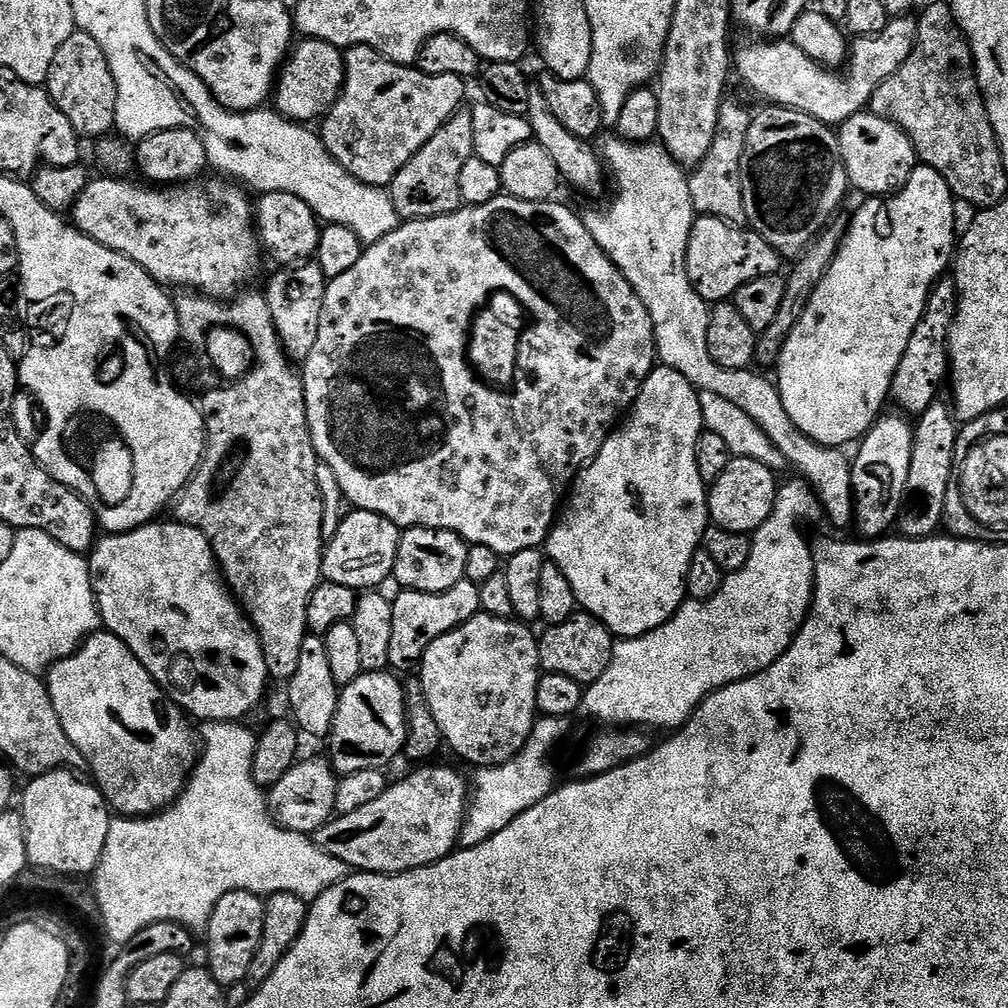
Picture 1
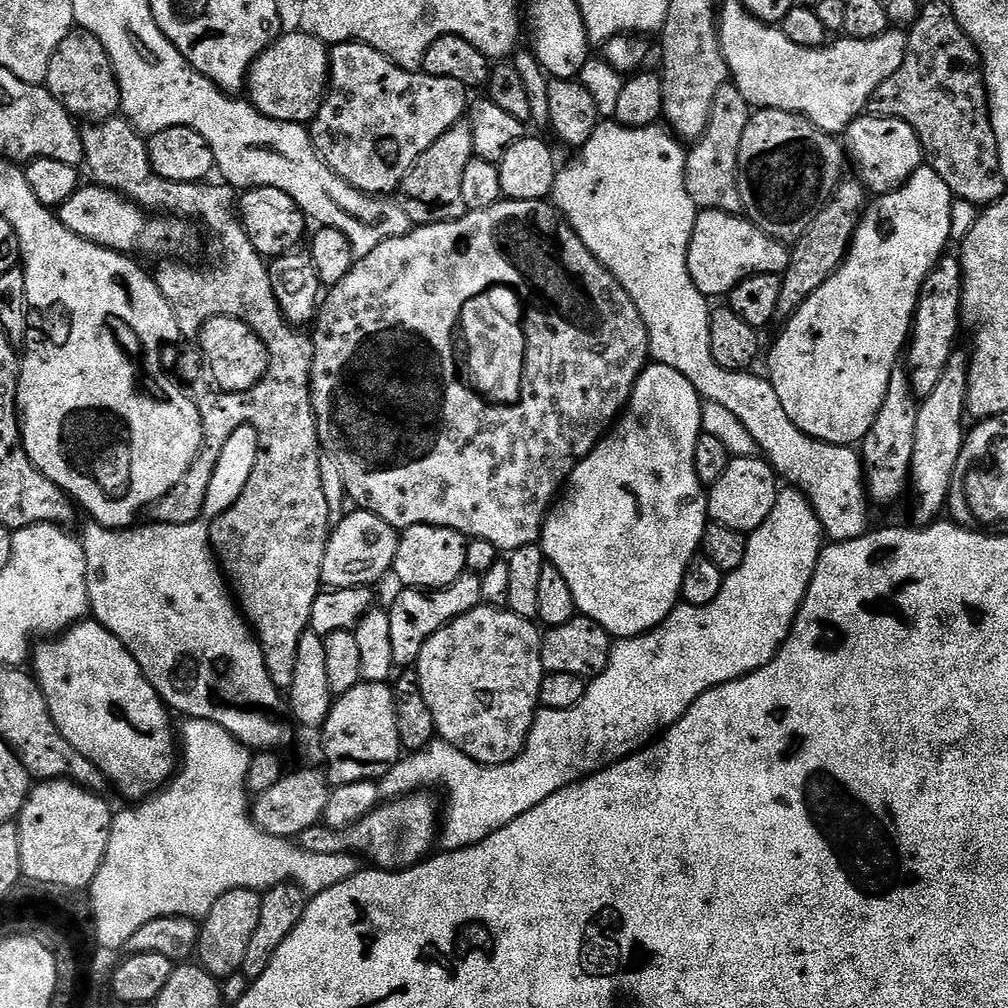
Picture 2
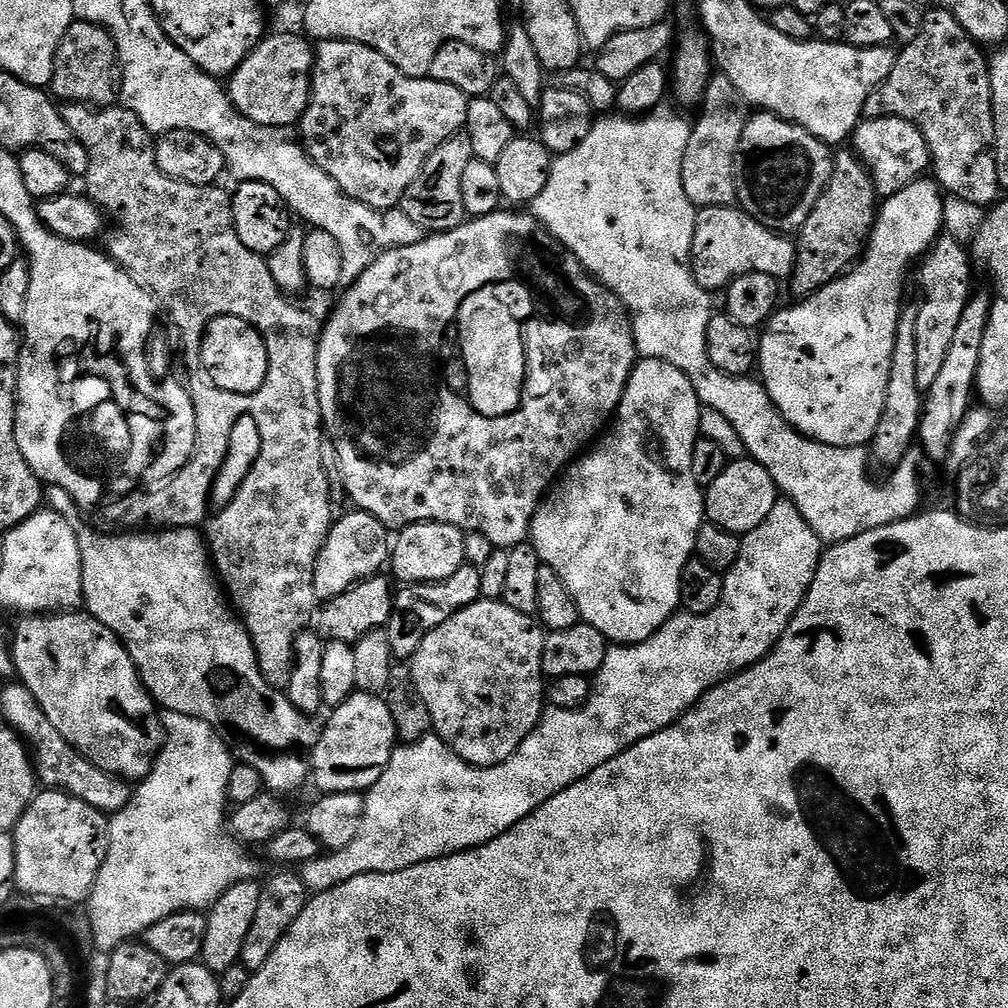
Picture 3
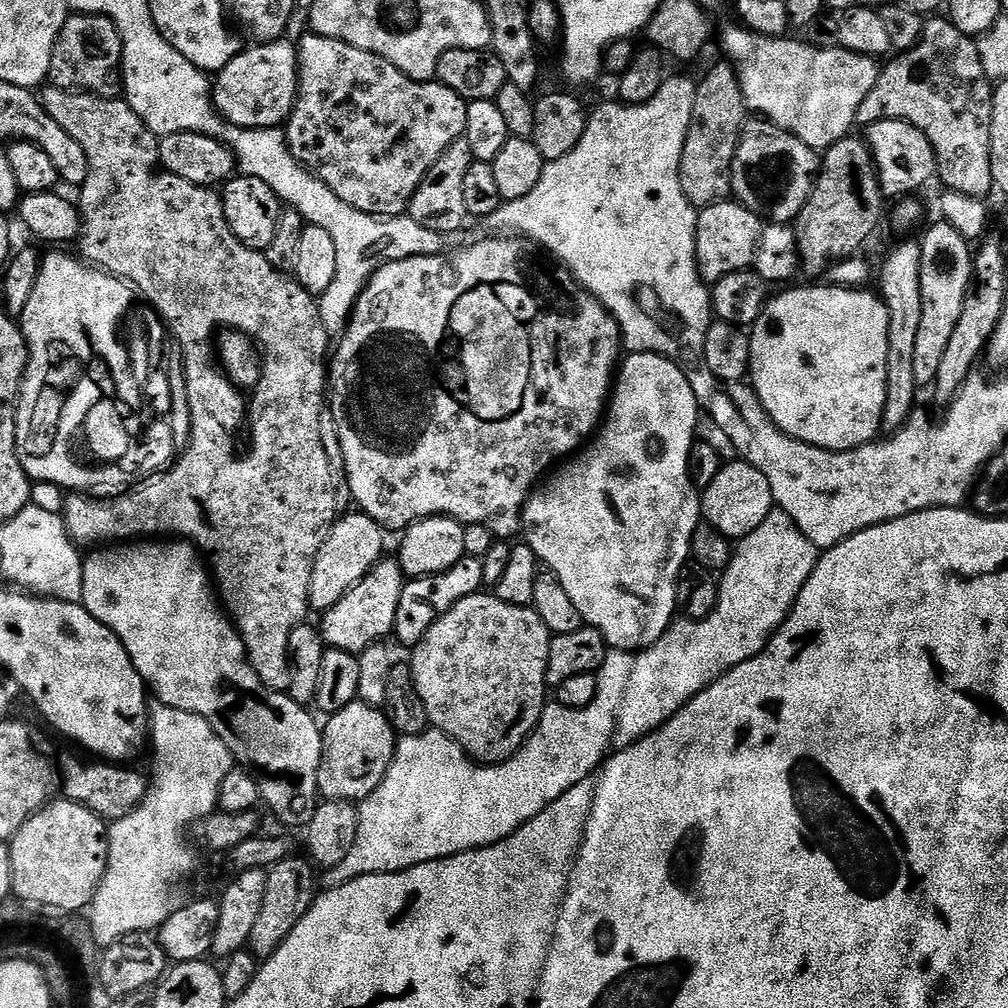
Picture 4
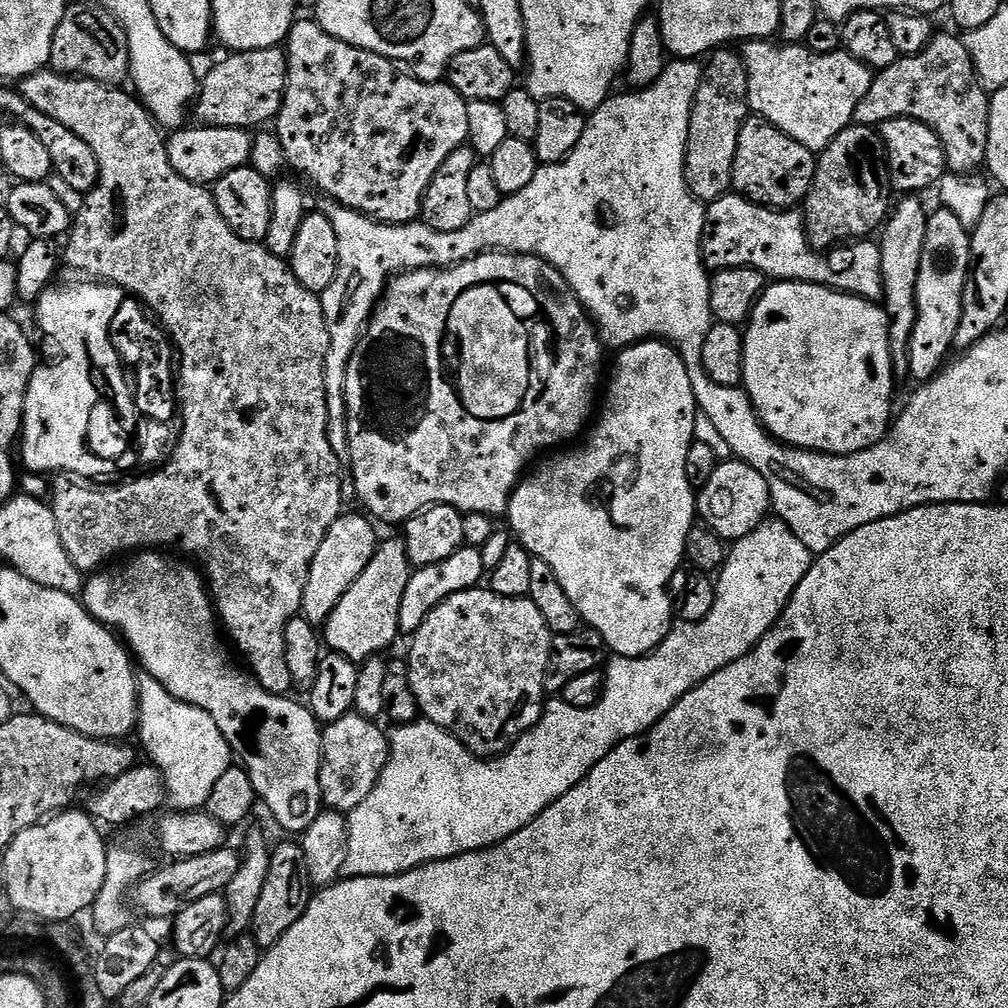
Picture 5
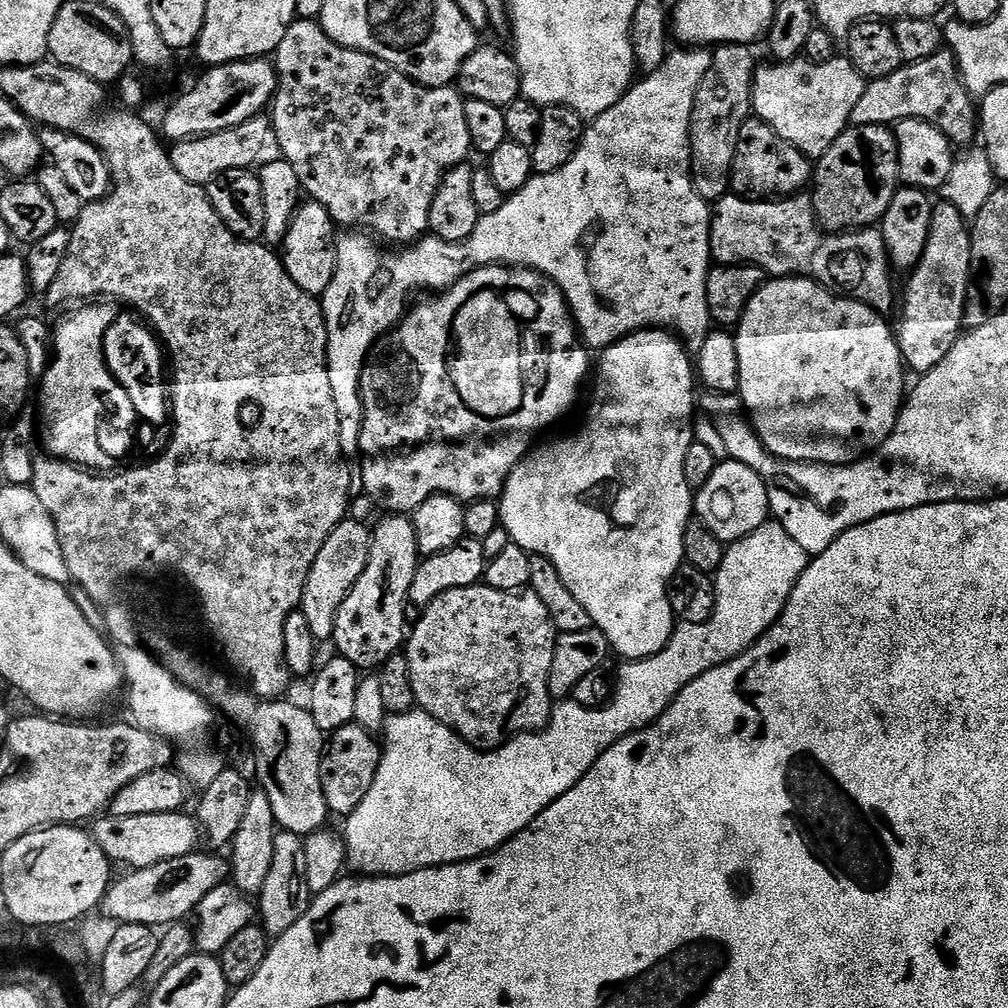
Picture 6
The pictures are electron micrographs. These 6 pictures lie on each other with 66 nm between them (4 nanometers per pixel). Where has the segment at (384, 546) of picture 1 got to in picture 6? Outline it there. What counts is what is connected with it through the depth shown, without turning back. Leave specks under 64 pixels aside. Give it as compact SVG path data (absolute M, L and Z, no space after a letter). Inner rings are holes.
M346 518L332 531L330 538L326 538L326 546L318 550L318 558L314 558L314 566L310 566L310 578L306 578L306 590L300 603L317 641L331 641L338 610L346 594L350 594L354 582L358 582L362 570L366 570L371 545L372 532L369 525Z

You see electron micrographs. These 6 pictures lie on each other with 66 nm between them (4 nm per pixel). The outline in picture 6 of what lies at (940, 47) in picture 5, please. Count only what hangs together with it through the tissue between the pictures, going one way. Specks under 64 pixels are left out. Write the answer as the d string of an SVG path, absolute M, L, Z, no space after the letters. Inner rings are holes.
M941 50L935 52L930 58L922 58L913 64L905 62L898 70L894 70L894 74L871 81L865 87L862 98L858 98L858 106L854 106L851 123L858 126L870 126L871 124L895 126L900 120L925 120L930 122L934 126L938 126L938 130L942 130L942 134L946 134L946 138L956 146L968 146L975 141L972 140L975 136L977 139L978 108L974 103L973 96L966 90L954 53Z

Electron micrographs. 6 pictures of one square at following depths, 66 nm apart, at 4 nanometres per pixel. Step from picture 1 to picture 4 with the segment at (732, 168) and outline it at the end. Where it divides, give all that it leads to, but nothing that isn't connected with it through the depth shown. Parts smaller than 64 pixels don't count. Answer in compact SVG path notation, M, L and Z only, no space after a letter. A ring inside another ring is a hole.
M719 63L714 65L704 77L699 77L694 94L694 114L690 114L690 130L682 146L682 162L680 163L682 194L686 194L686 198L697 210L711 204L719 204L721 200L727 200L732 196L732 163L734 154L738 150L738 142L744 130L746 117L750 112L748 105L744 102L738 74L732 69L731 64Z

